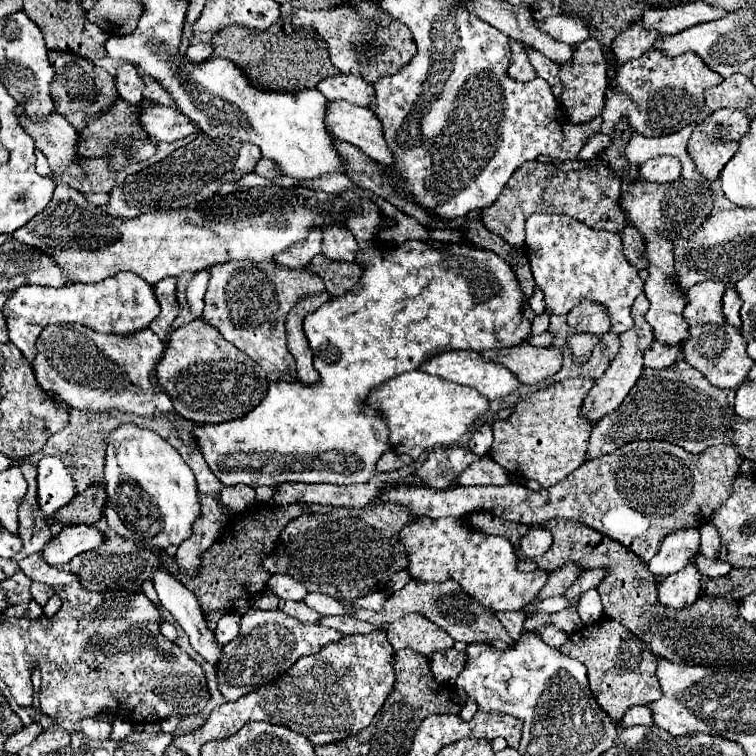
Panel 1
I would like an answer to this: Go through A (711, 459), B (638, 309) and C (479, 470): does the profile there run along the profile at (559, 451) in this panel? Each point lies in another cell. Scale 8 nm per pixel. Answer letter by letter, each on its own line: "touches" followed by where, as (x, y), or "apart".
A: touches (566, 476)
B: touches (583, 403)
C: touches (501, 466)

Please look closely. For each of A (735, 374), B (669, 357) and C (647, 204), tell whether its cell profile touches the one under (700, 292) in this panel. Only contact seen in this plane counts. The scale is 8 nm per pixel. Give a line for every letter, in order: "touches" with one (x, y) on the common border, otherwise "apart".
A: touches (708, 323)
B: apart
C: touches (685, 307)

